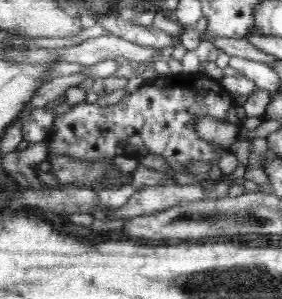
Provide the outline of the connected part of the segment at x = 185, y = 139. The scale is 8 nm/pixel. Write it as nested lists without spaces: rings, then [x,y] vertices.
[[[198,72],[168,74],[167,76],[155,76],[149,82],[145,82],[138,89],[133,89],[129,94],[122,97],[120,103],[116,105],[108,105],[108,107],[100,107],[100,105],[88,105],[86,101],[76,104],[70,111],[63,112],[58,115],[58,121],[54,129],[56,135],[52,139],[52,147],[50,147],[50,155],[60,155],[60,157],[69,157],[73,161],[81,161],[86,165],[94,165],[87,163],[92,159],[114,159],[116,155],[162,155],[172,169],[180,171],[184,167],[184,163],[194,163],[194,161],[204,161],[204,163],[216,163],[220,161],[216,155],[216,149],[220,149],[218,145],[214,145],[214,140],[202,139],[196,132],[196,125],[202,119],[213,119],[218,123],[223,123],[226,119],[228,109],[234,105],[234,101],[230,99],[228,91],[224,91],[222,87],[216,85],[206,85],[206,74]]]

